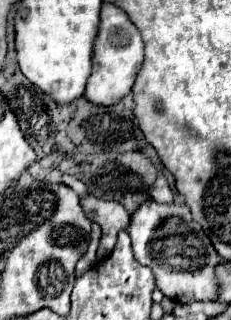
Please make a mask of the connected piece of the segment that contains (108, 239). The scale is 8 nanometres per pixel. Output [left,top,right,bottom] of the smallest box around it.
[80,193,130,259]

